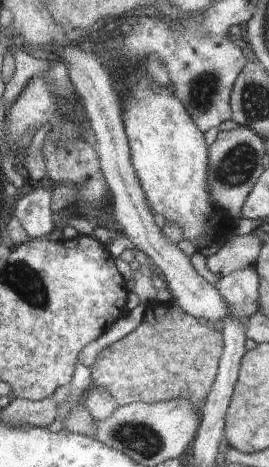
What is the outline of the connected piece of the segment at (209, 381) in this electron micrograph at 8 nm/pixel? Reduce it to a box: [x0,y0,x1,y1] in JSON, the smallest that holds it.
[91,301,223,416]

